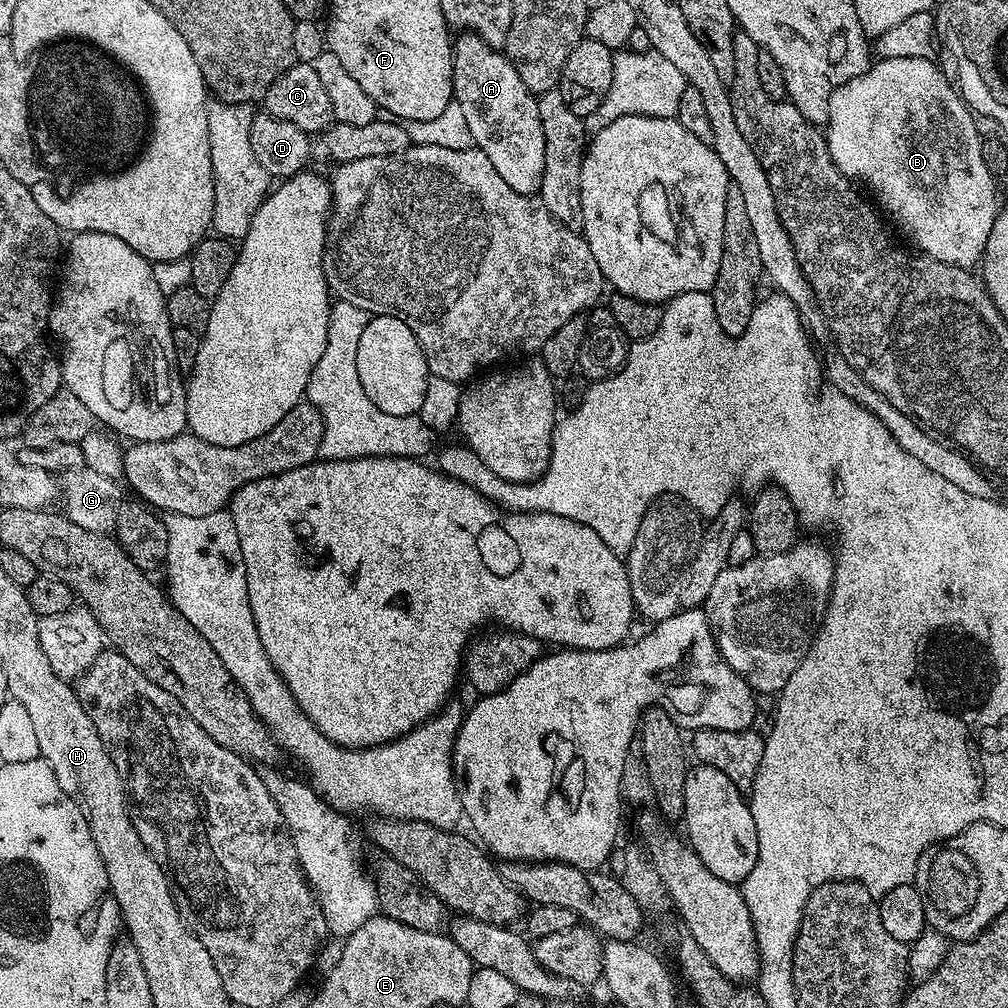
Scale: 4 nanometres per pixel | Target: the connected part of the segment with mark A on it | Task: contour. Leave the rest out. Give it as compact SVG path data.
M472 32L459 33L453 41L453 99L462 108L473 145L493 163L494 170L518 193L533 195L545 170L545 139L537 97L529 91L511 60Z

